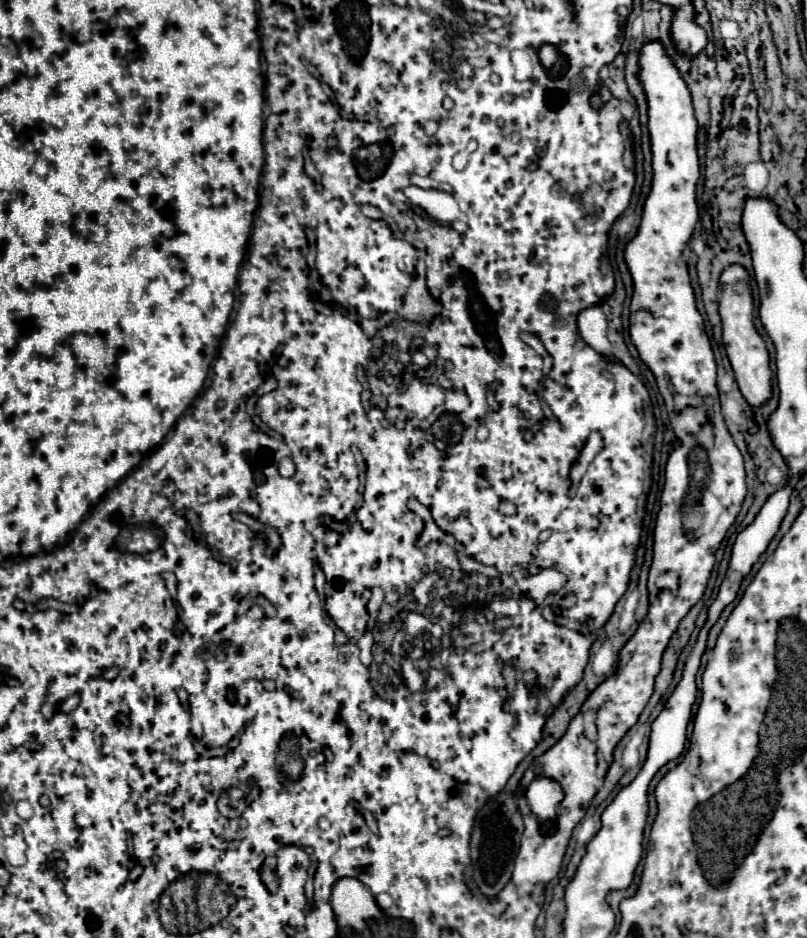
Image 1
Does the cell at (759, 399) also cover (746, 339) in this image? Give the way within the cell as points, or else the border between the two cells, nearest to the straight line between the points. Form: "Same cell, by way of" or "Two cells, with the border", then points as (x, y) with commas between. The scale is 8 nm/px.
Same cell, by way of (755, 382)

